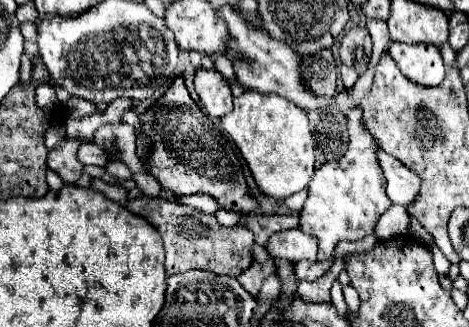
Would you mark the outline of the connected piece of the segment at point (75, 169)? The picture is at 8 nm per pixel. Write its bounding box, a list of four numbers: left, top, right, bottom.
[47,137,85,183]

